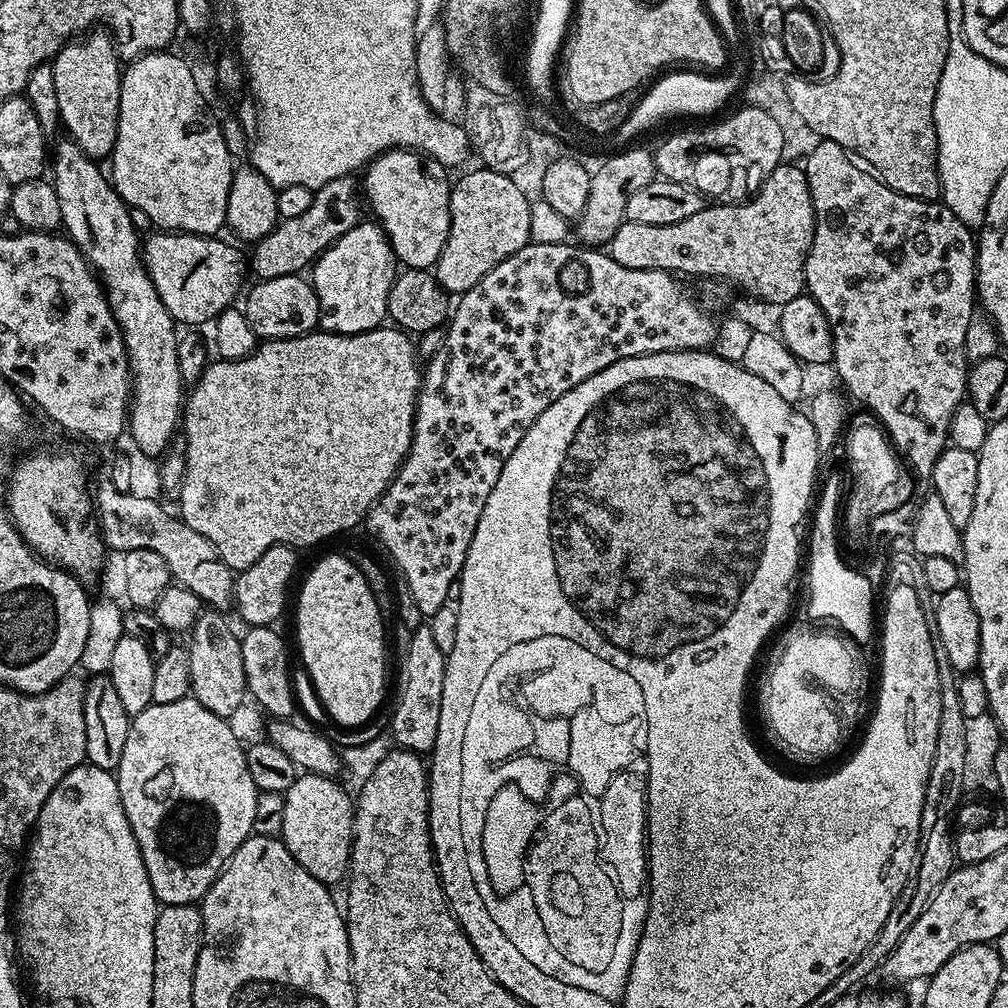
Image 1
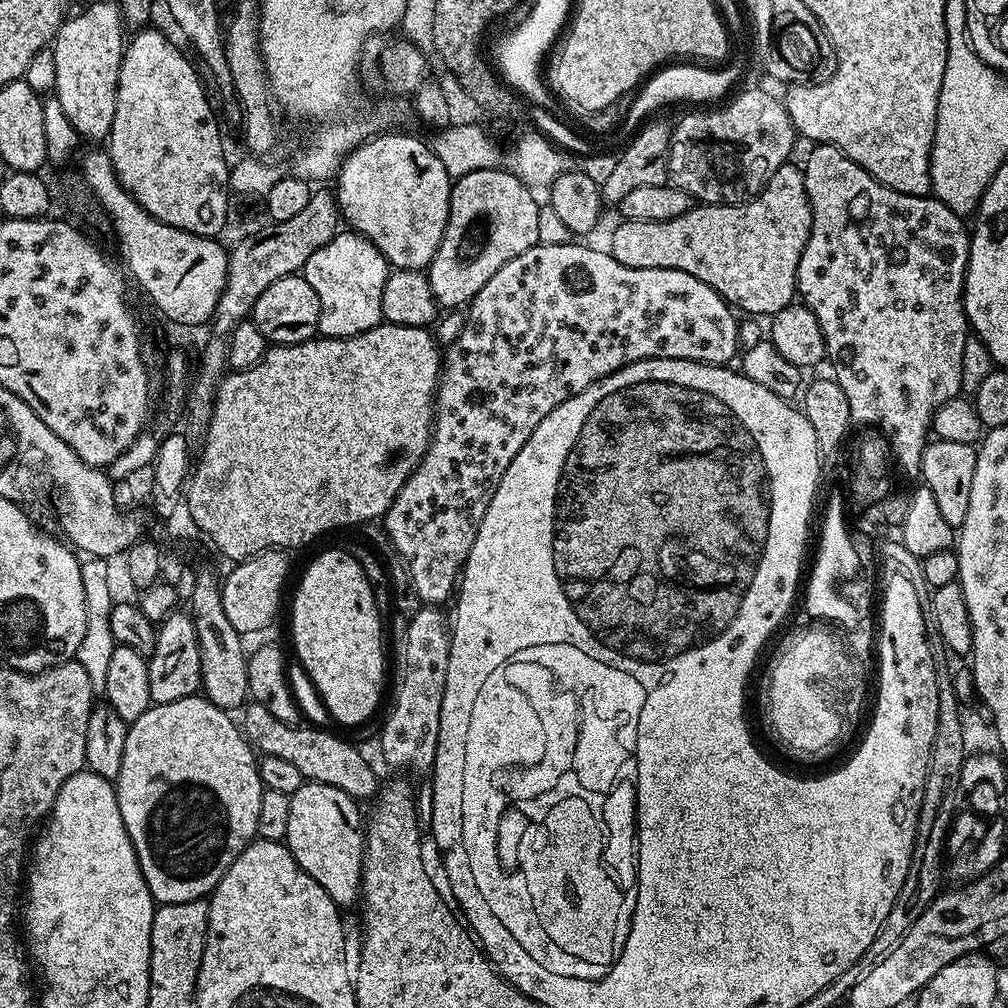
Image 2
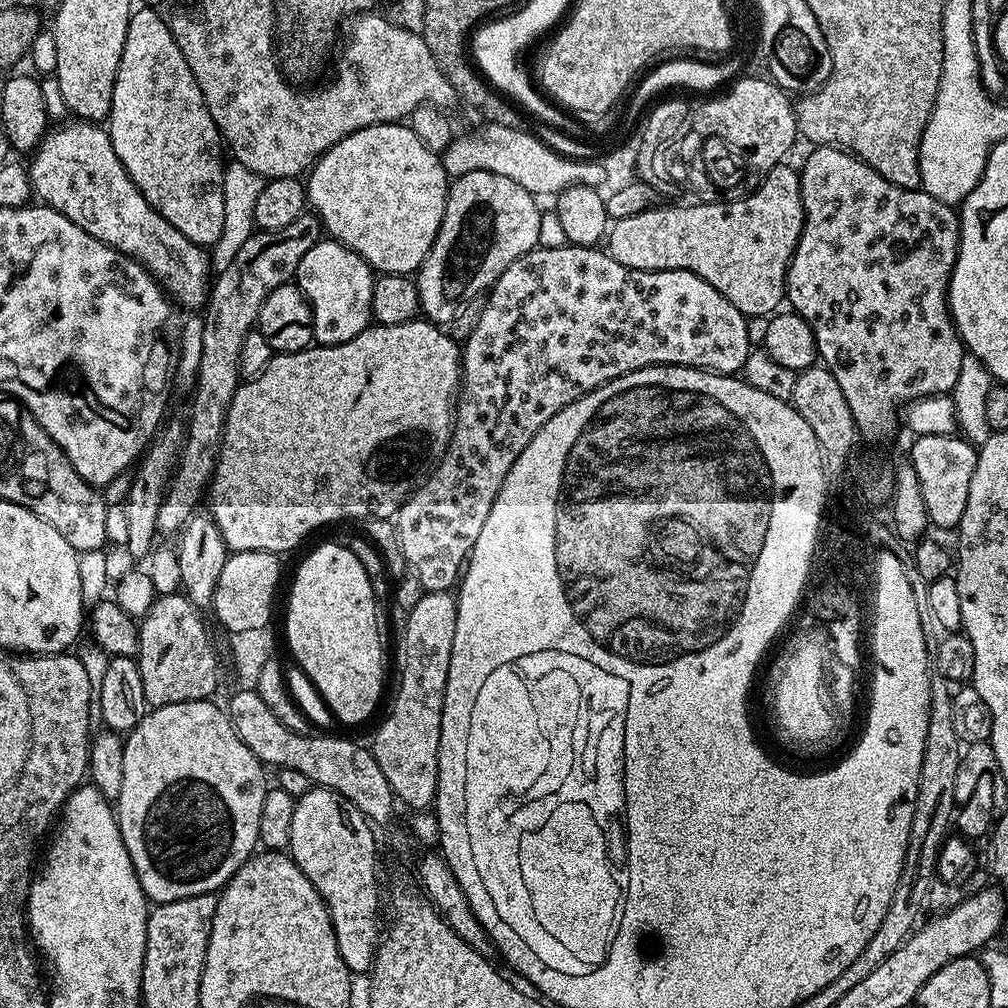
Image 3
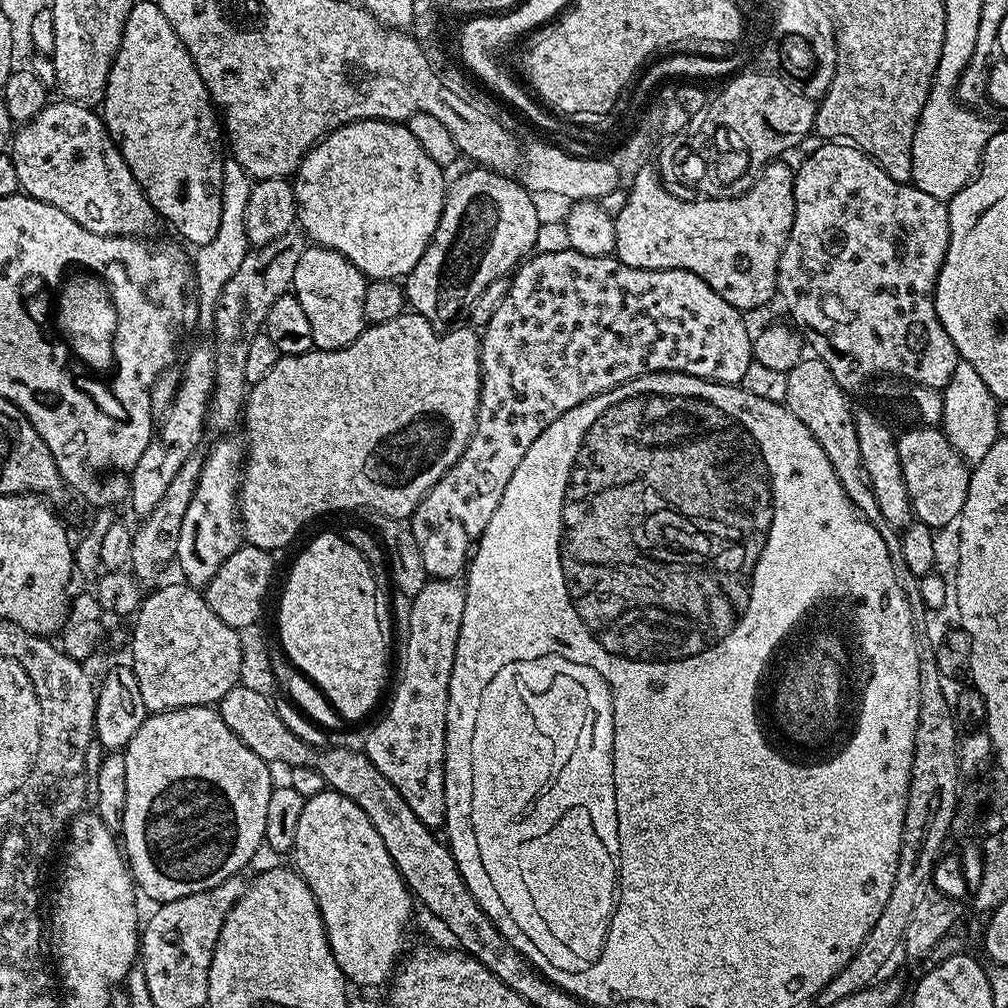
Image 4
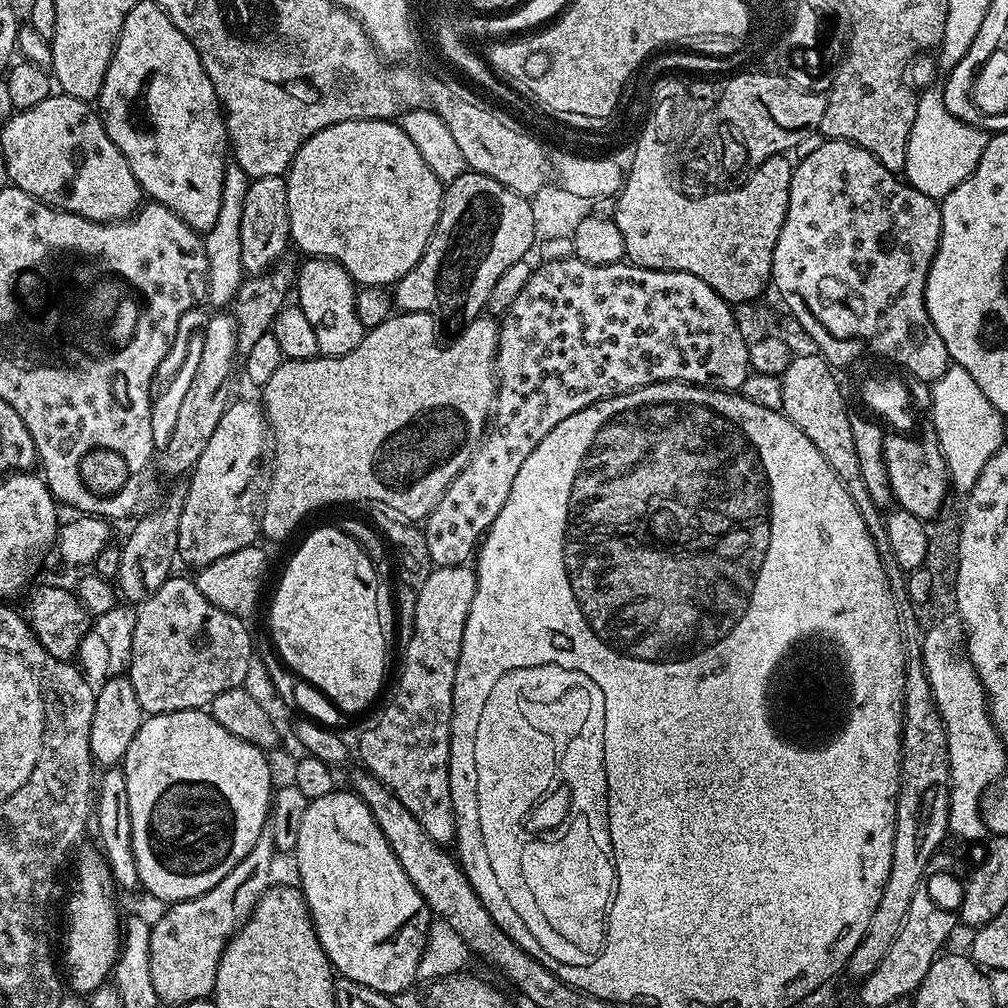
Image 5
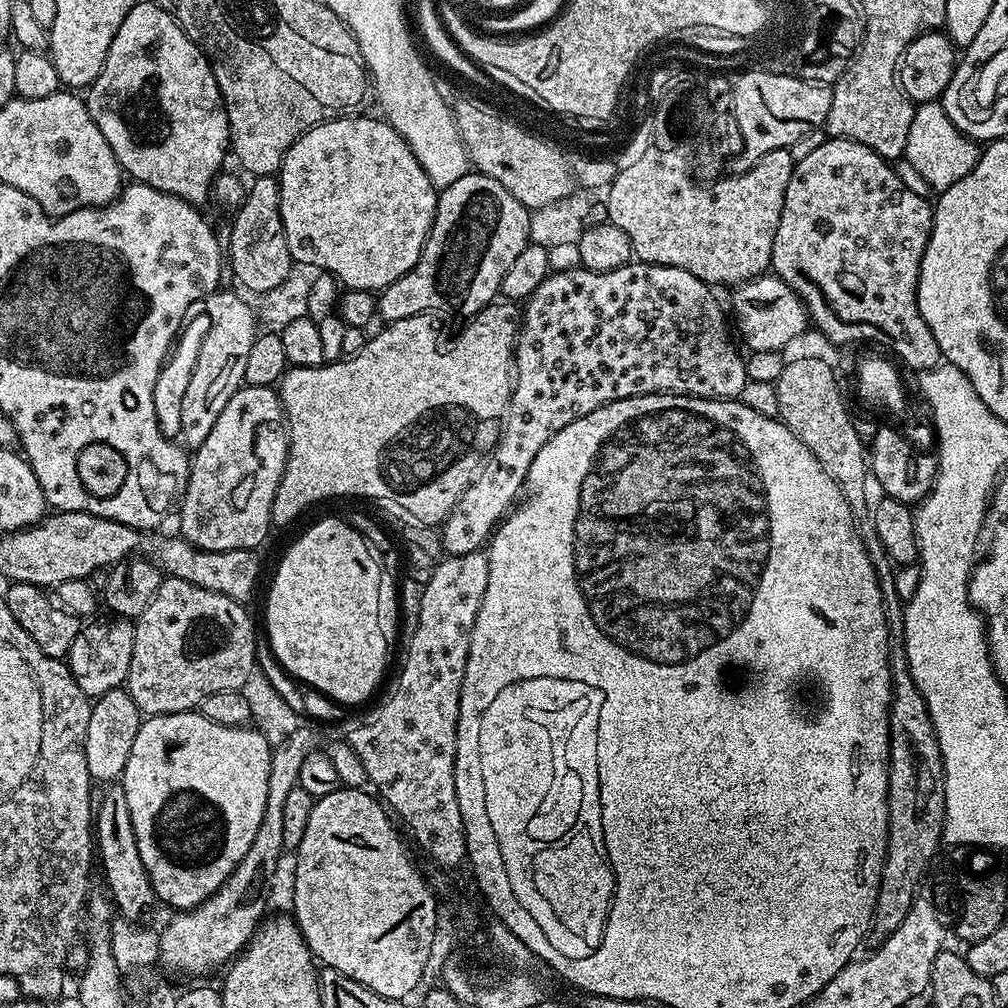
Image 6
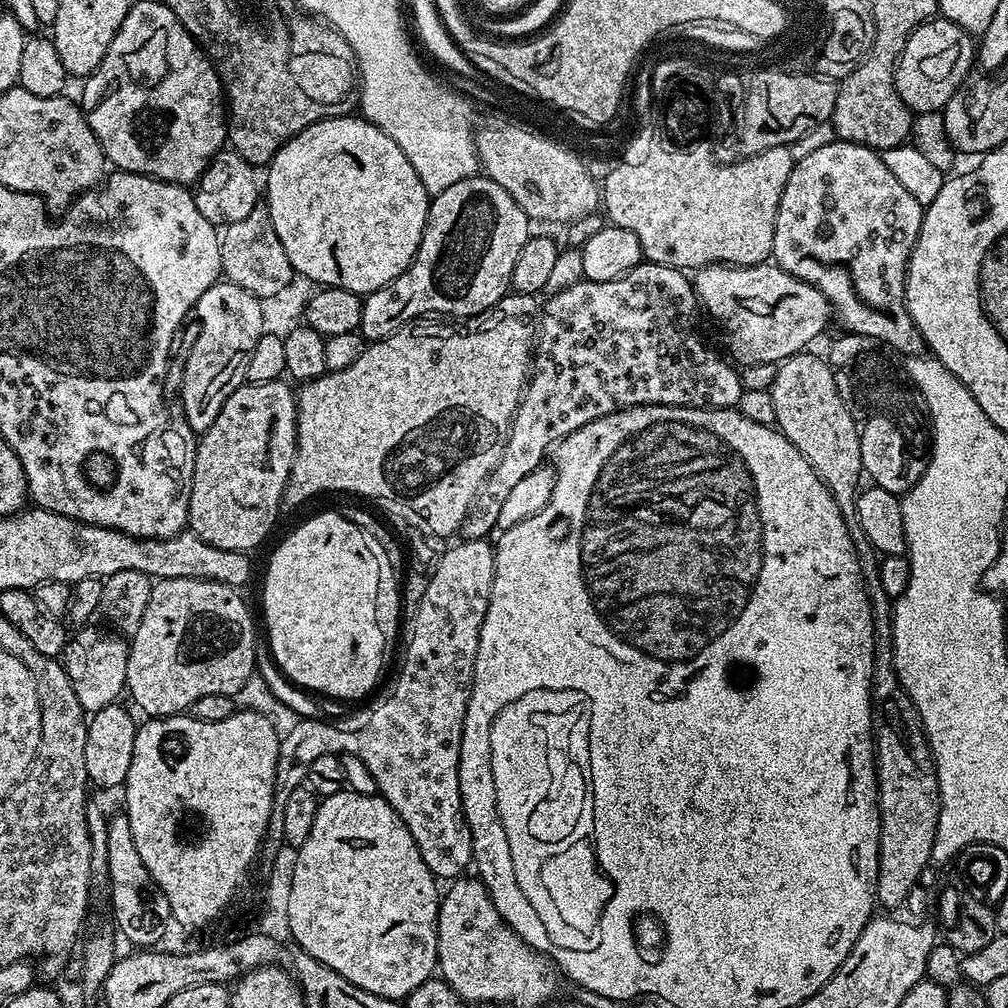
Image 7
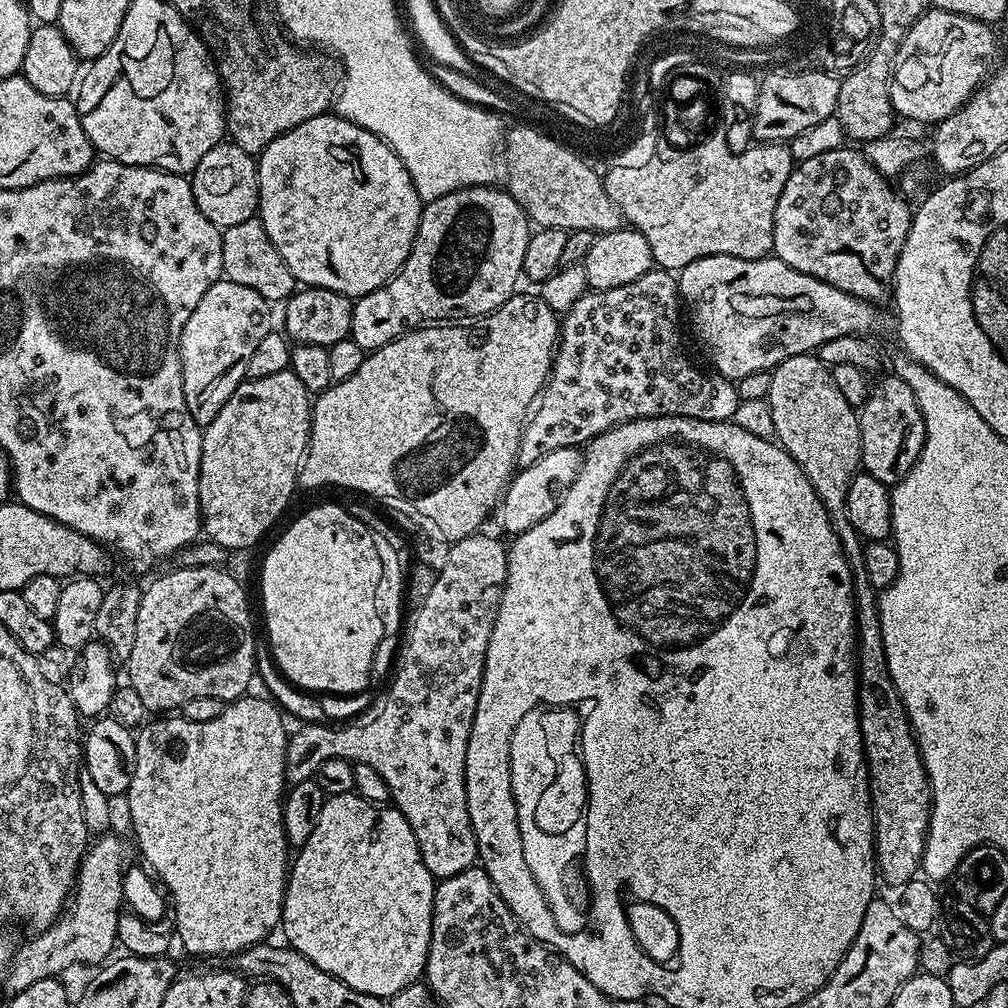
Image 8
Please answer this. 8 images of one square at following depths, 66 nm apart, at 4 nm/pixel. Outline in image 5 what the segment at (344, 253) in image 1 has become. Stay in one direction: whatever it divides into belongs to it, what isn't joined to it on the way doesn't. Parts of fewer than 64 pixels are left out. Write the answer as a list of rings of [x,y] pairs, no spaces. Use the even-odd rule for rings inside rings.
[[[308,258],[299,265],[294,281],[294,296],[297,296],[298,306],[302,310],[302,314],[306,314],[306,319],[310,322],[310,326],[314,326],[314,335],[318,337],[318,350],[322,356],[341,356],[342,354],[350,354],[350,350],[354,350],[358,346],[358,342],[362,342],[365,328],[362,322],[358,322],[358,314],[356,313],[356,293],[358,285],[352,276],[343,266],[333,260],[323,258]]]

